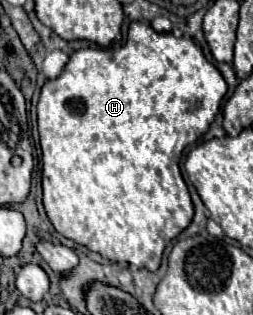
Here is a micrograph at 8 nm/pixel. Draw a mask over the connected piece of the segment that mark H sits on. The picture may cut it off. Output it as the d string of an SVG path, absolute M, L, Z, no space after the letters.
M140 21L130 24L128 39L118 49L80 49L80 51L72 53L62 75L52 81L46 81L40 91L40 99L38 99L38 133L40 133L40 147L42 147L44 209L52 221L54 229L60 235L88 247L90 251L100 253L108 261L114 261L114 263L126 261L130 265L144 267L148 271L156 271L160 267L164 247L180 231L184 231L188 227L188 223L192 221L192 215L194 215L192 199L190 199L188 187L186 187L180 167L178 167L182 151L188 145L196 143L208 131L210 123L214 121L214 117L220 109L220 103L222 103L226 91L228 91L228 87L226 87L226 81L222 79L220 71L212 63L206 61L206 57L194 45L191 38L181 36L176 39L172 33L158 33L149 24Z

